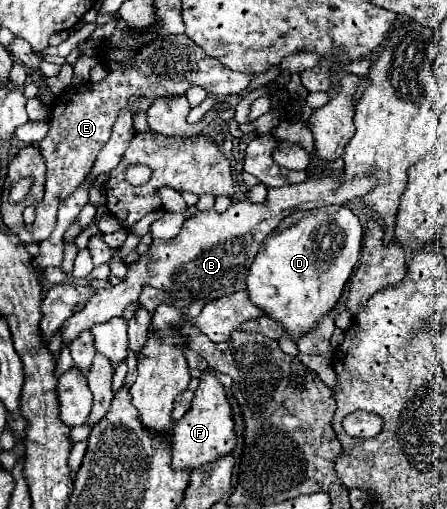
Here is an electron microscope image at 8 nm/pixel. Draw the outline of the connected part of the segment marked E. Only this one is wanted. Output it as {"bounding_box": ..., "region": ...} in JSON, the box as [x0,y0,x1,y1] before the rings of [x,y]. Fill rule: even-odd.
{"bounding_box":[32,34,254,242],"region":[[[186,34],[160,38],[144,46],[132,60],[132,68],[122,68],[114,62],[106,62],[104,54],[100,54],[98,60],[108,66],[108,76],[102,82],[88,82],[64,90],[52,104],[48,136],[38,144],[46,160],[46,194],[36,206],[36,218],[32,222],[32,236],[38,242],[46,240],[52,234],[60,202],[66,200],[90,174],[96,154],[110,138],[118,110],[126,106],[126,100],[130,96],[144,96],[144,102],[140,102],[140,106],[136,108],[148,110],[156,94],[184,94],[188,86],[196,84],[202,86],[208,94],[230,96],[244,92],[254,80],[252,74],[230,70],[220,60],[206,56],[204,50],[200,50],[200,46],[196,46]]]}

